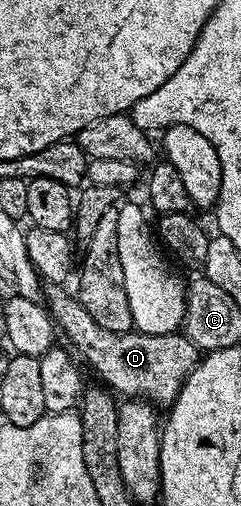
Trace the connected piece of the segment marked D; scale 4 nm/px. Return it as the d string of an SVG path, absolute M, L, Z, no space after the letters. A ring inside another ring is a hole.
M61 284L46 285L43 290L44 301L60 333L62 330L77 348L76 353L90 362L92 368L102 378L98 379L118 395L125 394L121 396L126 399L148 400L157 408L172 406L181 390L181 383L197 367L199 347L184 332L175 334L107 332L107 328L99 328L99 324L91 320L91 312L83 308L80 297L73 295L72 298L65 289L66 287Z

